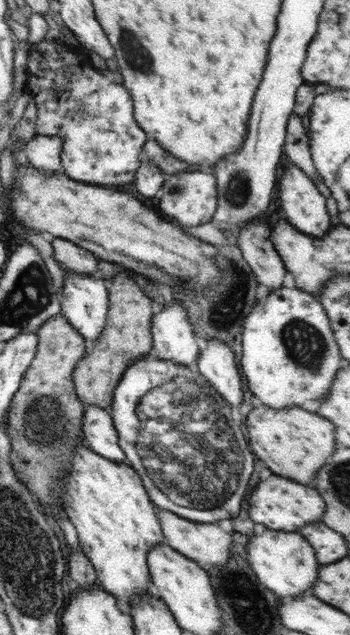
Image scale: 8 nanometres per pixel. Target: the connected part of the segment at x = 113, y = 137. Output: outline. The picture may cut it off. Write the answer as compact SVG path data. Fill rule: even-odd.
M40 41L28 50L28 79L26 90L36 102L38 135L61 138L61 164L64 173L73 180L95 185L122 185L133 182L140 167L142 148L147 140L146 133L137 124L134 106L129 91L123 86L119 70L96 69L86 57L80 45L68 45L56 41Z

